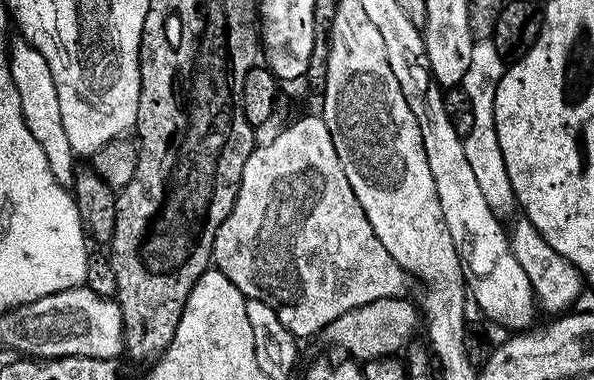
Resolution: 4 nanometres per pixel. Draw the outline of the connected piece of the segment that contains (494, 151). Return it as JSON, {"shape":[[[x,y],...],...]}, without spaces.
{"shape":[[[492,38],[474,42],[471,49],[471,65],[467,65],[467,73],[463,80],[463,90],[471,97],[473,106],[471,133],[463,136],[465,156],[467,161],[471,161],[471,169],[475,169],[479,189],[498,217],[506,217],[505,215],[511,214],[517,207],[517,198],[511,189],[511,177],[507,177],[507,165],[503,161],[503,153],[499,153],[499,137],[495,133],[495,113],[493,112],[497,86],[506,70],[506,60],[502,59],[495,49]]]}

